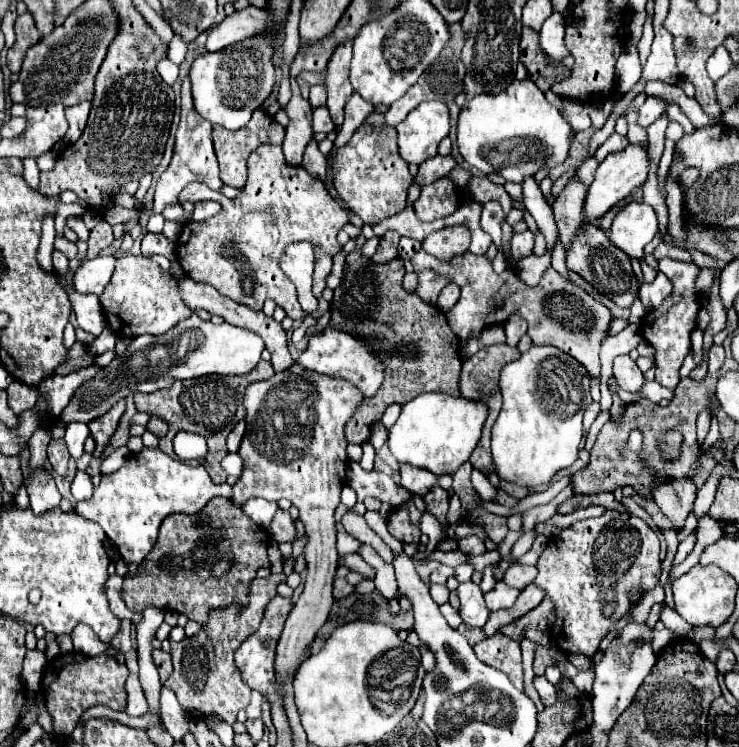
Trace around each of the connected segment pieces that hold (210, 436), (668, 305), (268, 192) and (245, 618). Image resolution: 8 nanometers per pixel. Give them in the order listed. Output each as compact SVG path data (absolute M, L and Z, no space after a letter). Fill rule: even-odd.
M261 360L261 364L253 372L249 372L249 376L201 376L201 380L177 380L171 388L157 390L153 394L137 392L135 406L139 412L159 416L169 424L169 434L163 440L159 440L159 448L165 454L169 454L171 458L175 458L173 438L175 438L175 432L179 432L181 428L191 428L193 432L205 436L207 446L209 446L209 454L205 458L205 468L207 468L209 476L217 484L221 484L227 480L227 472L221 468L221 460L229 454L225 440L231 434L231 430L237 426L237 422L245 418L245 406L243 406L245 390L251 382L271 378L273 374L275 374L275 370L273 370L271 362Z
M663 258L659 260L659 270L671 280L673 292L663 300L657 310L651 310L646 314L641 322L643 338L657 350L655 352L655 364L657 364L657 374L655 380L667 388L675 388L679 382L679 368L687 354L691 352L691 334L697 328L697 314L701 310L703 300L699 298L699 292L695 288L697 276L699 276L699 266L695 262L677 262Z
M267 144L249 156L249 180L235 200L227 200L207 184L191 182L181 190L178 204L195 202L198 198L215 200L223 208L207 222L187 222L181 228L177 256L185 274L257 312L261 312L263 302L271 298L289 318L303 320L305 312L297 302L295 284L281 270L279 258L291 242L303 240L329 256L341 250L337 232L349 222L349 218L329 196L325 184L319 178L313 178L303 166L289 166L283 158L281 146Z
M271 574L269 578L255 578L249 582L249 602L231 604L225 608L215 608L209 612L207 624L195 634L187 636L181 642L171 642L173 656L173 674L165 682L175 694L179 704L189 714L199 716L219 716L227 724L235 724L239 710L249 706L251 688L245 684L241 670L235 664L235 652L243 640L259 630L267 604L277 596L277 584L285 582L285 574Z

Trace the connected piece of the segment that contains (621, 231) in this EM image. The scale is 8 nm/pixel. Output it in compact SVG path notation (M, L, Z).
M631 202L621 208L611 224L611 242L631 258L641 258L643 248L657 236L655 210L645 202Z

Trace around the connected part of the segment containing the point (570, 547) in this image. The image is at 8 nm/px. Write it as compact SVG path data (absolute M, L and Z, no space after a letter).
M607 510L599 518L579 520L569 528L561 530L551 538L543 554L537 562L539 574L535 578L535 586L545 590L545 598L553 602L555 624L551 626L551 636L555 636L555 646L567 654L583 654L593 656L607 636L611 626L623 618L623 614L631 608L631 592L647 594L655 590L661 574L659 560L659 536L651 530L647 522L633 514L621 514L617 510Z

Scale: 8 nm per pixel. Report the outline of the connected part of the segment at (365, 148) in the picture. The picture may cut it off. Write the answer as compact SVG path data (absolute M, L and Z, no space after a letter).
M359 126L353 138L335 152L333 172L339 198L365 224L377 224L385 216L403 210L407 204L407 188L411 186L413 176L409 174L409 164L399 154L395 128Z

